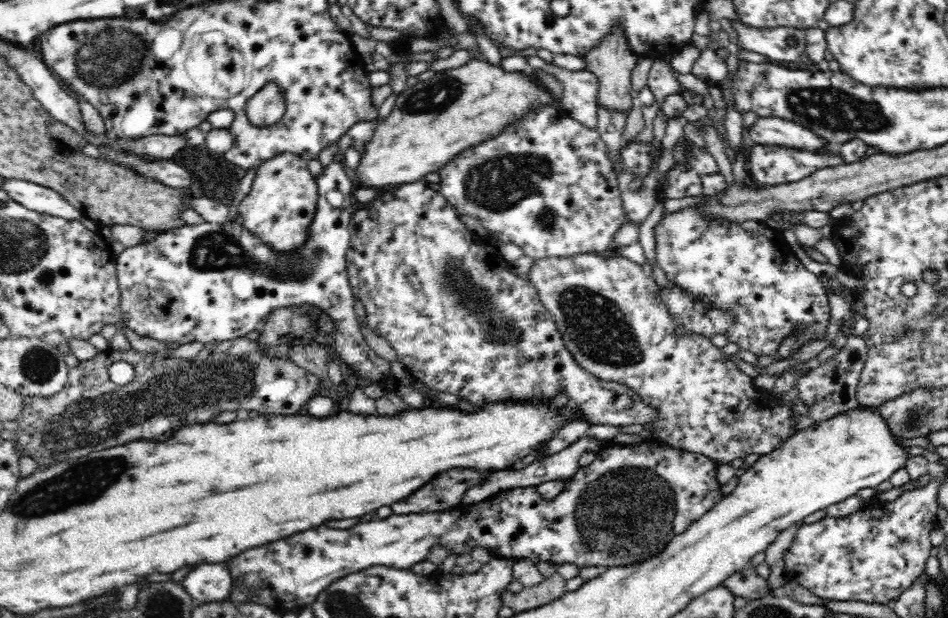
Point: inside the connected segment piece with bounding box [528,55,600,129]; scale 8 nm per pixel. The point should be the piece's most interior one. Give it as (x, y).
(579, 98)

